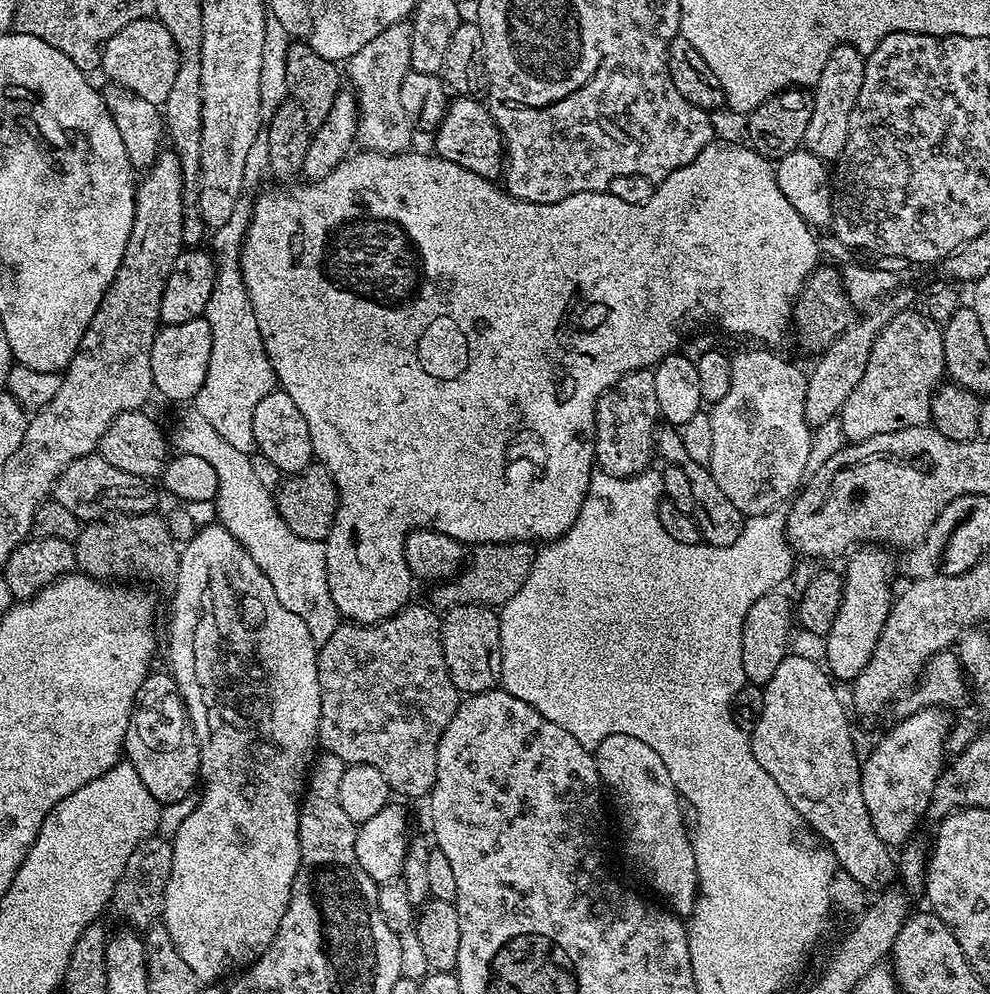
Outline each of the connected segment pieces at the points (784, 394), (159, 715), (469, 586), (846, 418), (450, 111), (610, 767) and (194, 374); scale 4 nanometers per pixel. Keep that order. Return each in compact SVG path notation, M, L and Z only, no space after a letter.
M754 347L756 348L744 348L741 352L731 353L730 390L726 390L726 398L722 398L722 402L711 405L710 408L714 426L714 450L706 465L714 482L718 482L718 490L722 490L722 494L726 494L726 498L730 498L734 506L738 506L741 516L745 518L777 511L799 493L810 468L808 458L813 433L806 422L804 403L808 377L805 369L775 356L772 353L775 351L767 347Z
M149 671L136 695L136 707L124 739L124 756L138 770L138 778L142 778L146 790L154 794L161 806L168 806L186 799L192 787L197 787L200 747L176 679L167 671L156 671Z
M528 542L510 544L478 544L471 549L470 559L455 576L437 583L432 592L431 607L447 610L459 604L486 604L503 606L518 590L532 569L537 549Z
M909 310L886 322L886 326L878 334L870 350L862 382L854 386L850 398L846 398L846 402L840 408L839 420L845 441L859 442L866 438L874 438L874 434L890 434L905 426L924 426L931 421L932 396L946 376L943 341L944 333L941 325L934 323L923 311Z
M456 96L449 103L446 114L434 133L434 152L443 160L454 162L474 174L496 178L501 175L506 160L504 137L488 112L487 103L480 101L479 104L478 101L476 96Z
M610 734L610 738L602 738L602 742L595 745L594 755L601 781L610 792L612 787L612 792L620 803L620 820L624 823L624 852L628 855L629 862L636 867L637 874L661 896L659 899L671 911L681 918L691 917L696 905L698 874L694 866L690 828L689 825L688 828L684 825L684 812L680 809L682 797L674 782L670 782L670 770L666 770L662 758L658 758L655 750L650 750L650 746L646 746L646 742L639 738L630 738L630 734Z
M201 318L182 322L181 324L165 324L154 338L154 346L150 350L150 370L152 371L152 387L161 392L168 400L186 400L192 402L202 384L206 382L207 367L210 363L211 334L210 326Z

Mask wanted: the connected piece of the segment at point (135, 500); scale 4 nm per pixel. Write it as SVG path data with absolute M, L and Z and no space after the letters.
M93 454L70 462L70 466L58 474L51 499L62 502L62 506L66 506L66 510L81 522L103 521L108 508L116 508L119 504L124 504L124 512L128 514L153 511L157 507L156 492L148 484L151 483L145 477L126 474L126 470L118 470L118 466L110 466L106 458Z

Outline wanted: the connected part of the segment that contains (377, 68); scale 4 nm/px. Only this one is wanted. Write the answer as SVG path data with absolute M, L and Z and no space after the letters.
M400 20L394 26L386 26L378 38L370 38L358 54L354 54L346 61L346 76L352 79L354 95L357 106L360 107L360 121L356 127L356 140L361 149L369 152L407 152L413 147L412 132L414 125L412 119L406 114L402 107L402 82L406 74L412 71L410 62L410 50L412 49L412 25L408 20Z

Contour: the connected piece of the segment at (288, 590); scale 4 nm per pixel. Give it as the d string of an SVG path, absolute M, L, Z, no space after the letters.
M194 407L185 408L188 409L177 418L172 432L170 428L171 447L177 453L198 454L198 458L206 458L206 462L210 462L216 475L215 519L226 530L230 530L230 534L234 534L250 558L254 558L258 570L262 570L262 574L274 582L278 602L306 622L306 630L310 630L310 638L314 638L316 645L324 644L342 622L340 612L334 606L334 598L330 598L324 541L298 538L298 534L294 534L286 522L282 522L273 493L258 479L251 455L230 446Z

